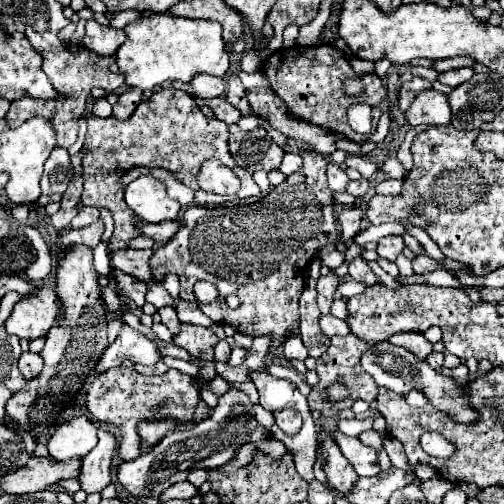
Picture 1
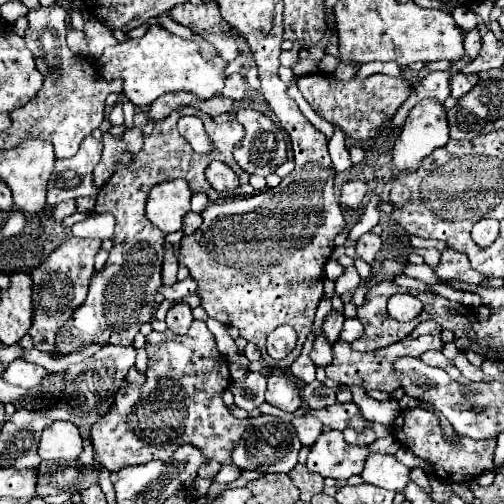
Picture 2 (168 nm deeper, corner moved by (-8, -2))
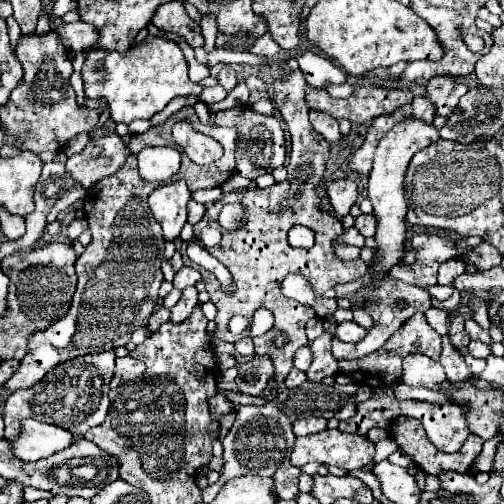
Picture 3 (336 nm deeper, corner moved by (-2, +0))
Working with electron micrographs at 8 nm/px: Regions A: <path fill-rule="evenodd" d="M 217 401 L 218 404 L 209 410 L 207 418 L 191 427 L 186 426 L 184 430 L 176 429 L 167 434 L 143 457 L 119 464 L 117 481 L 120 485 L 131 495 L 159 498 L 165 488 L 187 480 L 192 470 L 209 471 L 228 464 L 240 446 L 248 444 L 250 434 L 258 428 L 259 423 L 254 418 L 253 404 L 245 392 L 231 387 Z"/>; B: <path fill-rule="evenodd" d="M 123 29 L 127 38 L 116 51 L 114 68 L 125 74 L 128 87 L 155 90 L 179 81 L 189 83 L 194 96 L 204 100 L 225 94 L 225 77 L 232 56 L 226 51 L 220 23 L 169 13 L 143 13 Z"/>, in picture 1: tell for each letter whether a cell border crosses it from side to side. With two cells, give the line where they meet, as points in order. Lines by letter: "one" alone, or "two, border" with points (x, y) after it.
A: one
B: two, border (224, 77), (198, 72), (189, 83)

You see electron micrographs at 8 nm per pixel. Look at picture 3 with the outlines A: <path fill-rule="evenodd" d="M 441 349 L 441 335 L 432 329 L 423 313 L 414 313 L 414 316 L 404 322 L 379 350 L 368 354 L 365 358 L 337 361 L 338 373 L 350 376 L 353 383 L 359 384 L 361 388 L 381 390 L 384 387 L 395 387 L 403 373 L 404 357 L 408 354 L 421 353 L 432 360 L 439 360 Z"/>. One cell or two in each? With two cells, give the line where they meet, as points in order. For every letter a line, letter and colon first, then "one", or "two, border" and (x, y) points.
A: one

